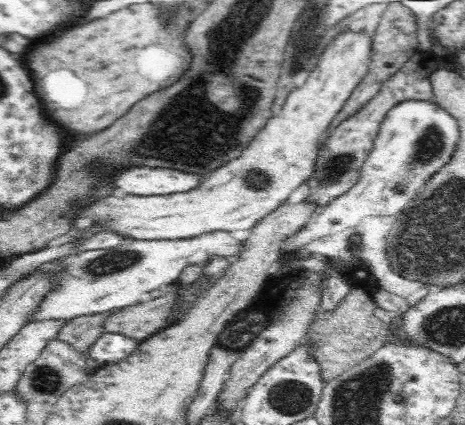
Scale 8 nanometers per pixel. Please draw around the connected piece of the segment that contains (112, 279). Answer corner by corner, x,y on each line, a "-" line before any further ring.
213,232
212,235
196,236
195,239
181,239
176,241
158,240
134,242
133,239
123,238
115,248
107,248
103,250
86,250
77,254
57,258
51,262
43,262
41,266
37,266
33,272
23,274
19,280
29,278
47,278
49,279
49,292
45,292
45,296
41,296
41,300
34,306
33,312
29,312
29,316
25,318
26,323
39,323
44,320
62,320
69,321
78,316
89,316
101,314
102,312
113,312
118,309
133,306
141,303
149,296
149,292
157,290
166,285
174,285
178,283
178,276
181,270
187,264
198,264
207,262
209,256
216,254
225,258
235,258
243,248
243,241
231,236
229,232

